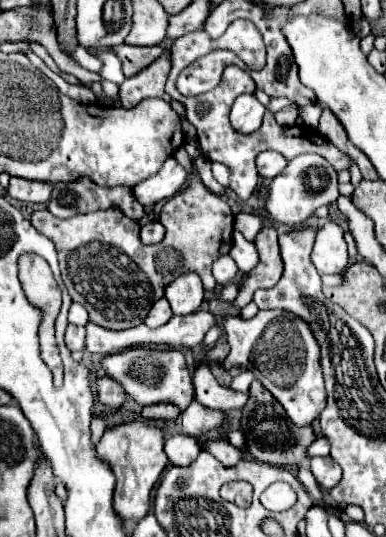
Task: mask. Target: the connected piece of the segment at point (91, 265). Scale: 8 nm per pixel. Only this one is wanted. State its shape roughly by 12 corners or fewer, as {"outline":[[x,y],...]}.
{"outline":[[190,170],[140,242],[120,208],[30,218],[90,322],[144,322],[166,284],[232,248],[234,214]]}

